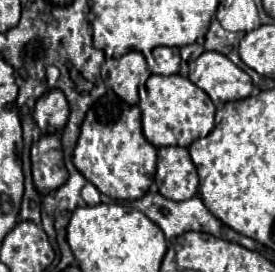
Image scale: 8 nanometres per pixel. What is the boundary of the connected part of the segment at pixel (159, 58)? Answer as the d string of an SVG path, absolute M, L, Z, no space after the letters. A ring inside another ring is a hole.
M157 47L153 49L155 57L155 67L151 69L153 74L157 75L175 75L179 73L179 49L177 47Z

